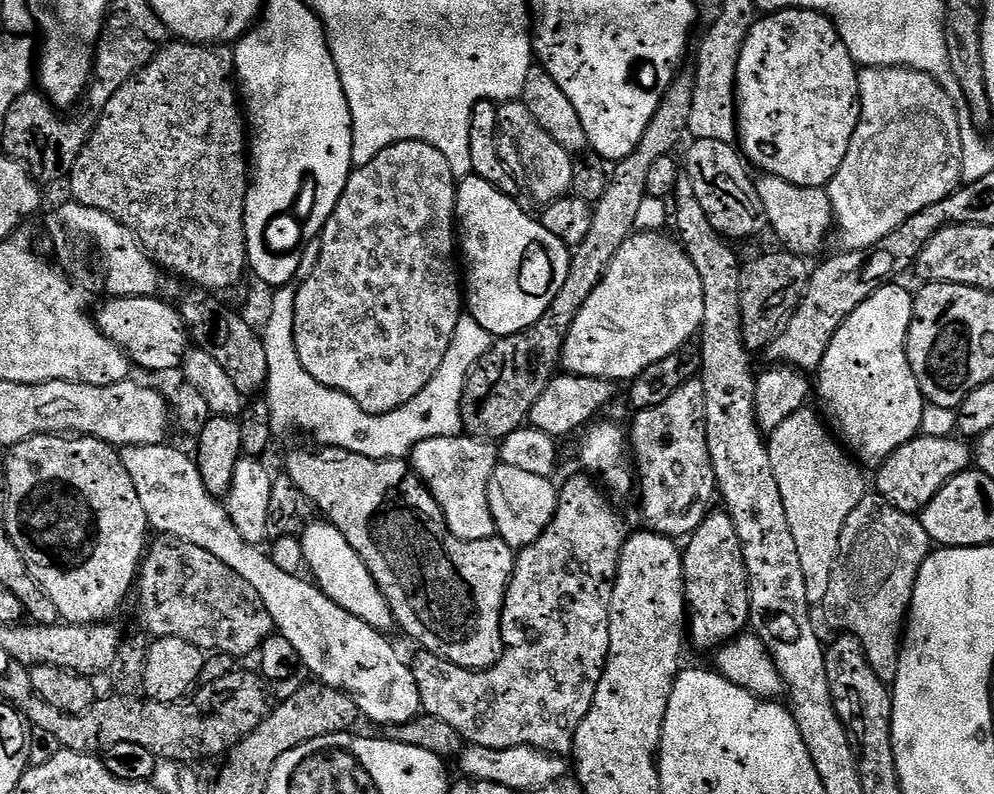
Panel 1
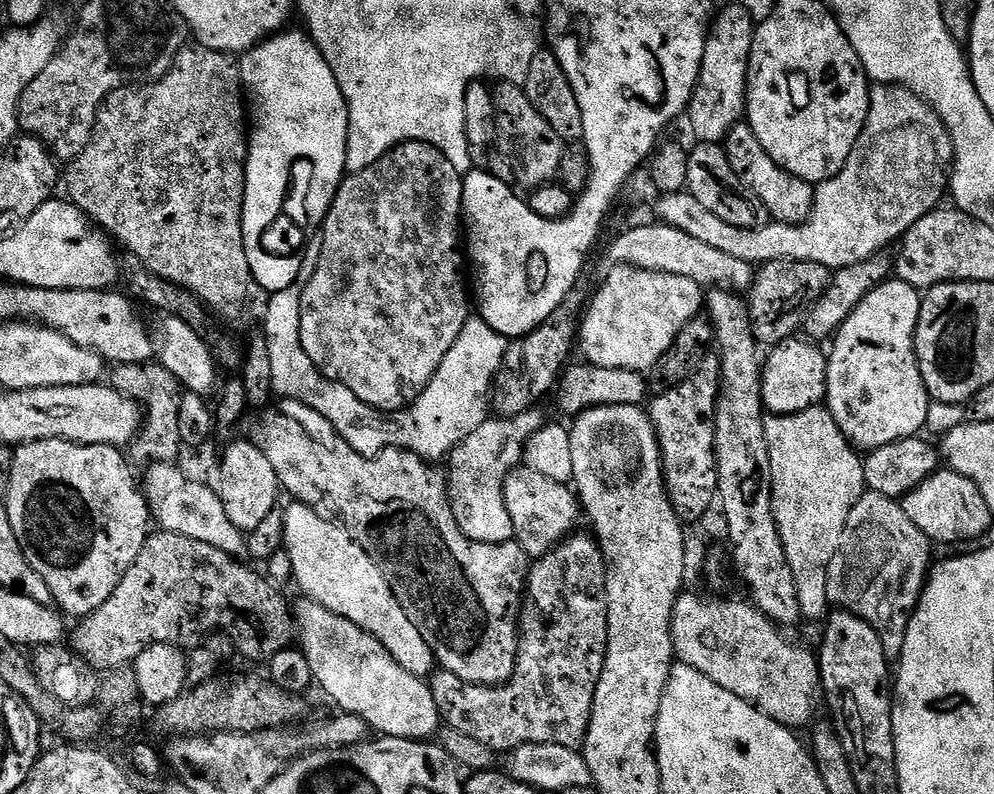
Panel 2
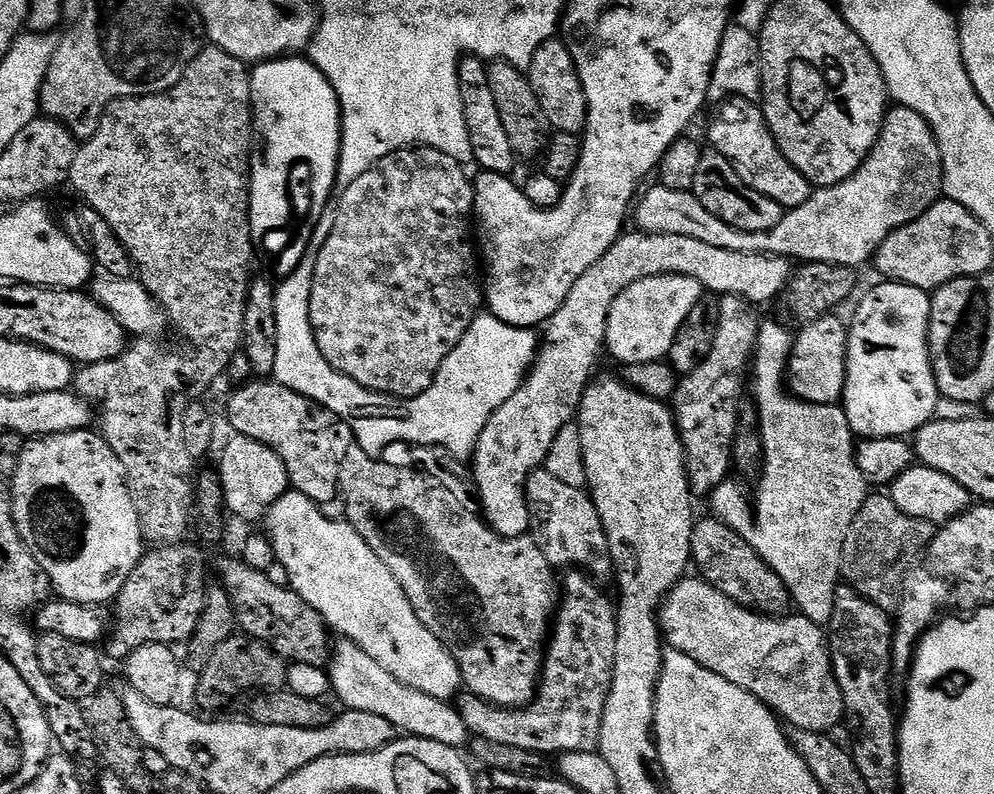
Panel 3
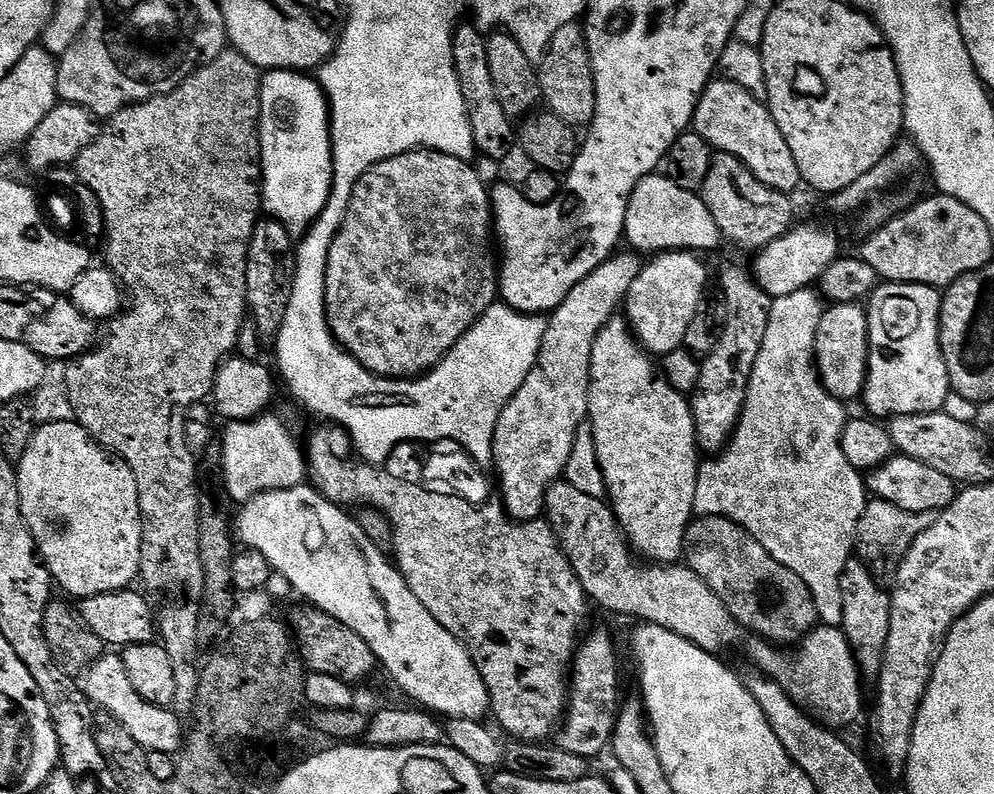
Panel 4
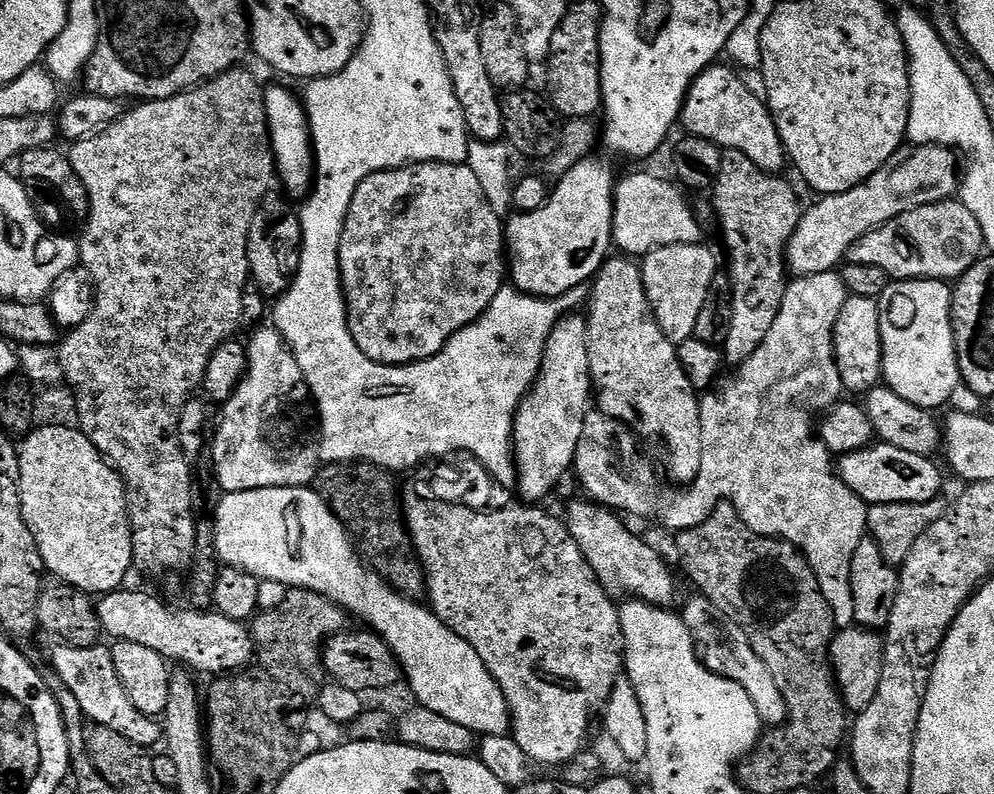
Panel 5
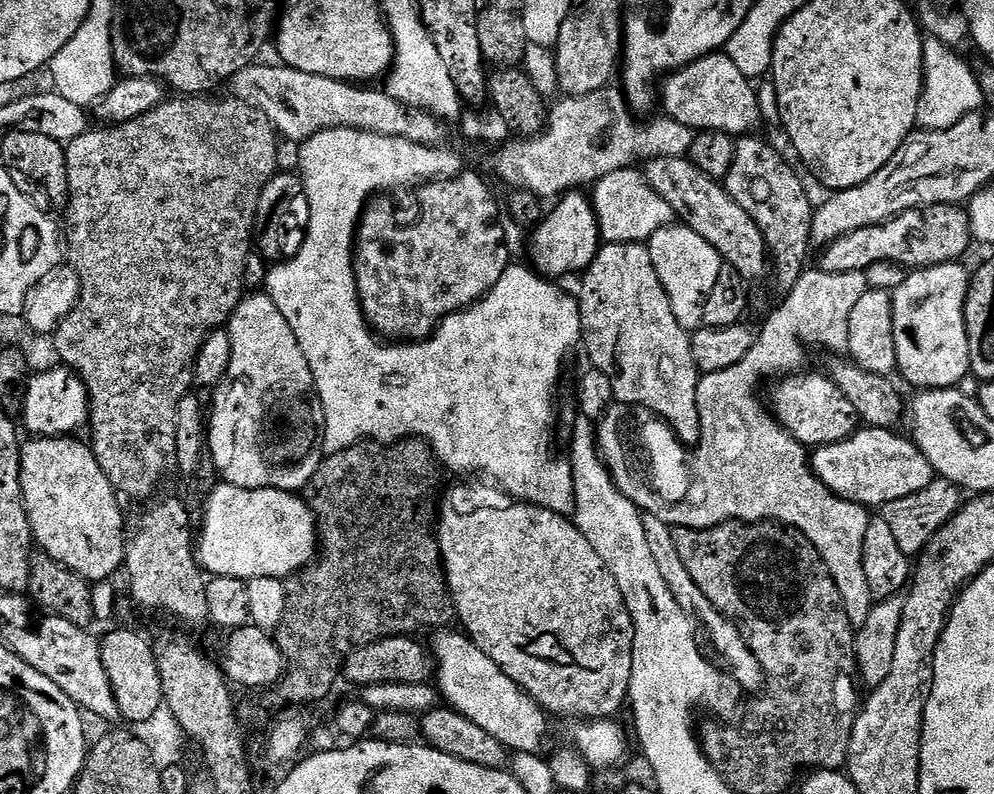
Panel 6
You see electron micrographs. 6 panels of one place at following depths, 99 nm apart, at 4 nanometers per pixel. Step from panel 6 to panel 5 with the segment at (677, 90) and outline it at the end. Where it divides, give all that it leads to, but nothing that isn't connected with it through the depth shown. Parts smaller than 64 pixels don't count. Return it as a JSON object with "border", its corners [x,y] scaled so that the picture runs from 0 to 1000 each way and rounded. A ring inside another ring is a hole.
{"border":[[[724,84],[712,86],[696,103],[688,126],[688,137],[684,141],[683,155],[686,161],[688,156],[687,165],[694,171],[710,174],[726,189],[737,186],[751,194],[751,199],[755,199],[755,204],[759,204],[759,209],[769,217],[788,218],[789,207],[791,212],[789,180],[779,149],[773,142],[772,130],[752,113],[745,92],[739,84]]]}

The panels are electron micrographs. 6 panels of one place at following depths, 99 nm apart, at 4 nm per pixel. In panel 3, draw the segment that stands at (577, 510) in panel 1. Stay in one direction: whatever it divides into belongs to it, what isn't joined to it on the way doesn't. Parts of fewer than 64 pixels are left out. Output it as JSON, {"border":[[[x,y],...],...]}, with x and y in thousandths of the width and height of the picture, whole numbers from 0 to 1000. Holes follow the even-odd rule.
{"border":[[[584,718],[572,719],[568,725],[571,727],[565,730],[565,744],[562,747],[561,764],[557,771],[557,785],[549,807],[547,840],[543,843],[543,860],[539,868],[539,878],[534,887],[528,887],[525,892],[503,892],[499,887],[489,885],[480,877],[464,875],[461,895],[465,909],[469,909],[471,921],[476,928],[493,935],[505,935],[505,940],[521,940],[521,945],[533,945],[544,950],[599,947],[603,943],[606,894],[610,889],[616,858],[620,768],[617,757],[612,757],[604,747],[605,737],[597,727]]]}

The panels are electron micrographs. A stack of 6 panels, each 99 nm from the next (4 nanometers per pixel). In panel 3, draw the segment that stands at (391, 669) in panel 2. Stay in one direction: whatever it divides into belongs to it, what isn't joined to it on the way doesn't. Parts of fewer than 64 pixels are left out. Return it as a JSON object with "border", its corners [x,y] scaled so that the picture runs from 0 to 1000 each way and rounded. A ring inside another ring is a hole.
{"border":[[[342,804],[337,807],[336,825],[328,845],[334,855],[334,872],[346,885],[347,893],[380,899],[394,909],[399,923],[419,927],[423,932],[445,935],[445,940],[460,945],[466,943],[467,936],[467,941],[472,936],[473,923],[469,909],[465,909],[462,895],[452,883],[433,879],[412,864],[402,861],[392,844],[380,839],[380,834],[376,834],[376,829],[372,829],[372,824],[368,824],[368,819],[361,816],[355,806]]]}

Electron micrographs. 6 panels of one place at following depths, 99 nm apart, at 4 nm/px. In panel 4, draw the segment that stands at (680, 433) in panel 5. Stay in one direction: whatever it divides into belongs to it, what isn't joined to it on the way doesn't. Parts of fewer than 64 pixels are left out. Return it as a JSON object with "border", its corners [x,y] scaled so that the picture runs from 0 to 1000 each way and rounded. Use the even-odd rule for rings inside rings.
{"border":[[[631,402],[613,403],[596,437],[591,533],[596,535],[598,567],[608,598],[616,649],[620,651],[635,694],[660,713],[681,709],[688,700],[690,668],[698,654],[696,644],[702,640],[700,613],[704,606],[706,571],[700,558],[700,533],[693,500],[678,491],[672,477],[665,472],[661,455],[636,422]]]}

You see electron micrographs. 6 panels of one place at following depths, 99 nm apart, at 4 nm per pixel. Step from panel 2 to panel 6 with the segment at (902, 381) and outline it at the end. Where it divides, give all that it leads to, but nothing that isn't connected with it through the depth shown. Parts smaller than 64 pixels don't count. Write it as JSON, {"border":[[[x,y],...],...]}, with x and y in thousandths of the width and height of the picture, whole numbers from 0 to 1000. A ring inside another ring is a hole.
{"border":[[[963,330],[914,341],[911,355],[907,355],[907,360],[903,360],[903,365],[897,369],[901,462],[904,472],[909,472],[910,481],[919,484],[919,490],[961,489],[968,481],[968,476],[977,470],[976,431],[970,404],[976,343],[970,335]]]}

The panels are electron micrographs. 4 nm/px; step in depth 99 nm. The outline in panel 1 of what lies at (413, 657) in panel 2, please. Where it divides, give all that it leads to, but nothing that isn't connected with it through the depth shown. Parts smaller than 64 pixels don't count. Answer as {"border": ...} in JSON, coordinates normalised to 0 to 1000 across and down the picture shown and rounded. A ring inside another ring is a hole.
{"border":[[[323,657],[314,660],[302,675],[302,686],[309,719],[319,741],[323,741],[344,768],[356,773],[356,778],[364,778],[373,791],[379,791],[382,796],[393,797],[396,791],[394,770],[384,748],[384,743],[376,733],[372,718],[368,718],[368,708],[360,703],[356,688],[348,683],[348,678],[335,660]]]}

